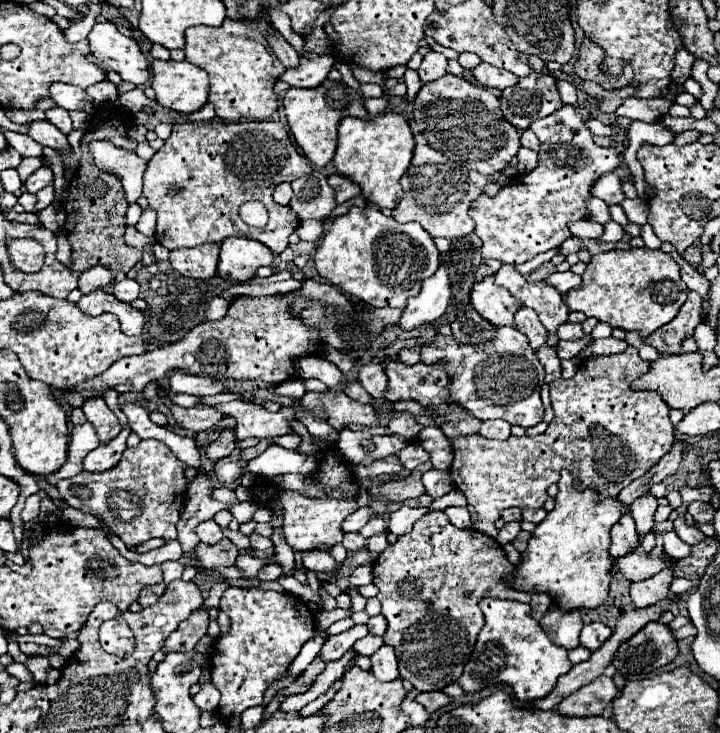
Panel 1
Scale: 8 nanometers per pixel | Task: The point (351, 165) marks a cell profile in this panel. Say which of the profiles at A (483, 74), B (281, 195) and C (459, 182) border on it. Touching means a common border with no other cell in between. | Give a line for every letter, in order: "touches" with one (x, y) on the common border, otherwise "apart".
A: apart
B: apart
C: touches (401, 176)

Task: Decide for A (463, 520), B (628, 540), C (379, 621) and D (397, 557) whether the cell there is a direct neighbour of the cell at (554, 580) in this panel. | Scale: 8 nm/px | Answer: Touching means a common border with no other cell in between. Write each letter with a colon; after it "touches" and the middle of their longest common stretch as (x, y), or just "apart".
A: apart
B: touches (610, 535)
C: apart
D: touches (524, 591)

